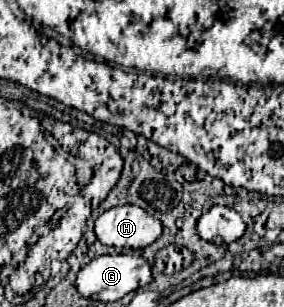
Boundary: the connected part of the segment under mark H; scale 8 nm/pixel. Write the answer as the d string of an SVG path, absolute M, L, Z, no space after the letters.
M137 205L111 207L95 221L97 239L117 251L145 249L161 231L161 221Z

